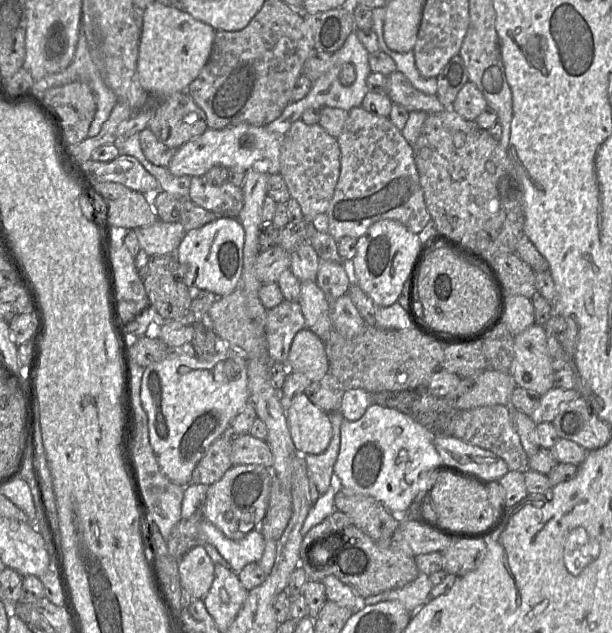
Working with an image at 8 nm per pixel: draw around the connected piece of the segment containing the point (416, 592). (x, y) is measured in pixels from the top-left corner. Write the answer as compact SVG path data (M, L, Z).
M419 571L414 581L401 588L387 590L364 598L361 600L358 609L380 601L396 600L401 602L411 614L414 614L430 599L432 587L428 575Z

